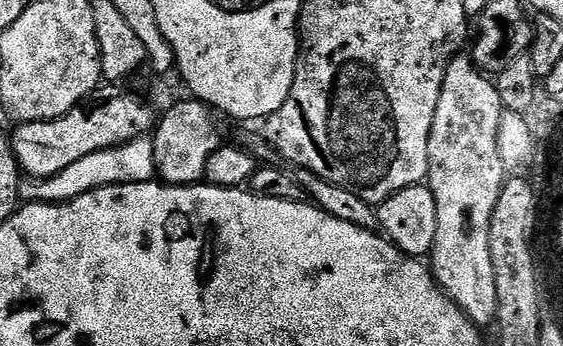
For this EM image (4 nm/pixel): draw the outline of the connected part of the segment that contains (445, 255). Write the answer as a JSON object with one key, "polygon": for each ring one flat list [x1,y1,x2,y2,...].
{"polygon":[[461,53,449,62,447,73,443,77,443,89,439,93,439,105,435,109,435,121,431,125,431,137,429,138,429,174,427,176,427,186,433,190,435,205,437,206,437,228,435,229,435,241,431,252,431,270,433,278,436,279,438,287,449,296,459,310,478,329,485,329,488,323,492,324,497,317,497,290,495,289,495,265,491,261,491,249,489,248,489,230,491,229,491,217,495,213,495,205,499,201,501,191,506,185,507,168,499,157,499,121,503,114,503,108,499,101,496,82,486,72,479,70,473,64,472,58,468,54]]}

